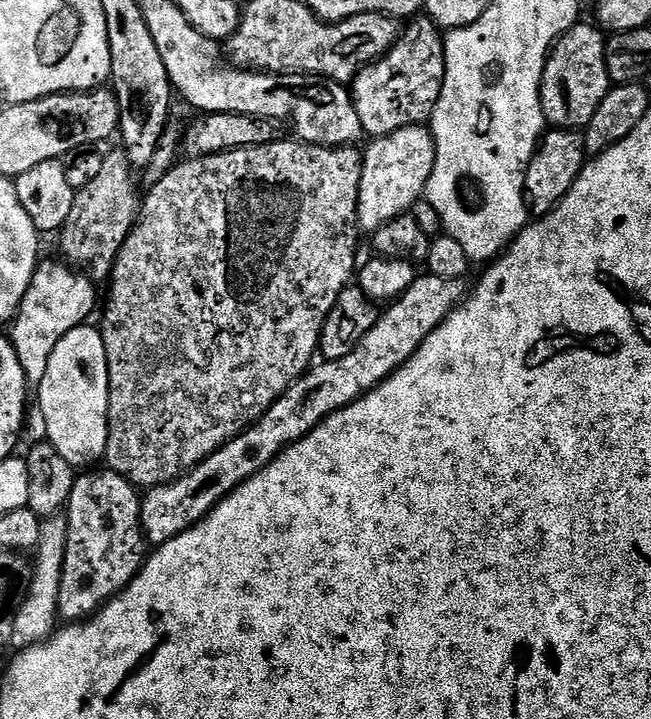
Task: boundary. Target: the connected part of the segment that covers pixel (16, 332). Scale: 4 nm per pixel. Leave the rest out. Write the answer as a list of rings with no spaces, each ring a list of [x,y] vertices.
[[[59,259],[47,260],[36,265],[36,273],[22,298],[10,333],[18,362],[22,362],[22,370],[32,386],[39,386],[46,375],[46,362],[50,362],[54,346],[58,346],[70,330],[81,327],[96,308],[97,285],[93,281]]]

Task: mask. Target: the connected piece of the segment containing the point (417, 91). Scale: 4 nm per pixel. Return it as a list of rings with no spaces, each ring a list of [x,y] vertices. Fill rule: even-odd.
[[[416,18],[403,29],[400,41],[380,60],[367,64],[350,85],[352,102],[356,107],[355,119],[369,132],[369,137],[379,138],[394,134],[394,130],[423,125],[431,121],[432,111],[440,97],[444,81],[444,36],[435,22],[427,18]]]

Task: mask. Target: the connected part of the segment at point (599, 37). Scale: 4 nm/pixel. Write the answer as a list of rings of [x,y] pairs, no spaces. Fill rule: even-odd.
[[[577,22],[565,36],[552,45],[540,83],[540,105],[545,121],[552,128],[583,130],[587,128],[594,110],[602,106],[608,89],[613,87],[606,68],[605,33],[595,23]]]

